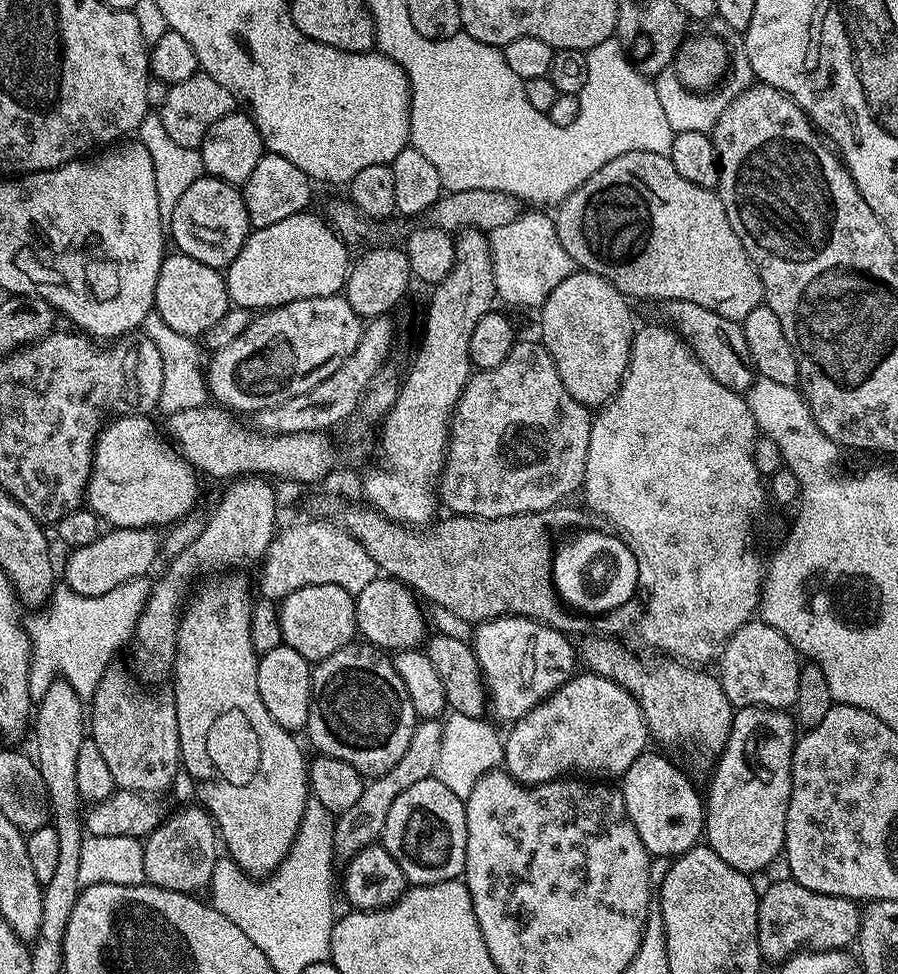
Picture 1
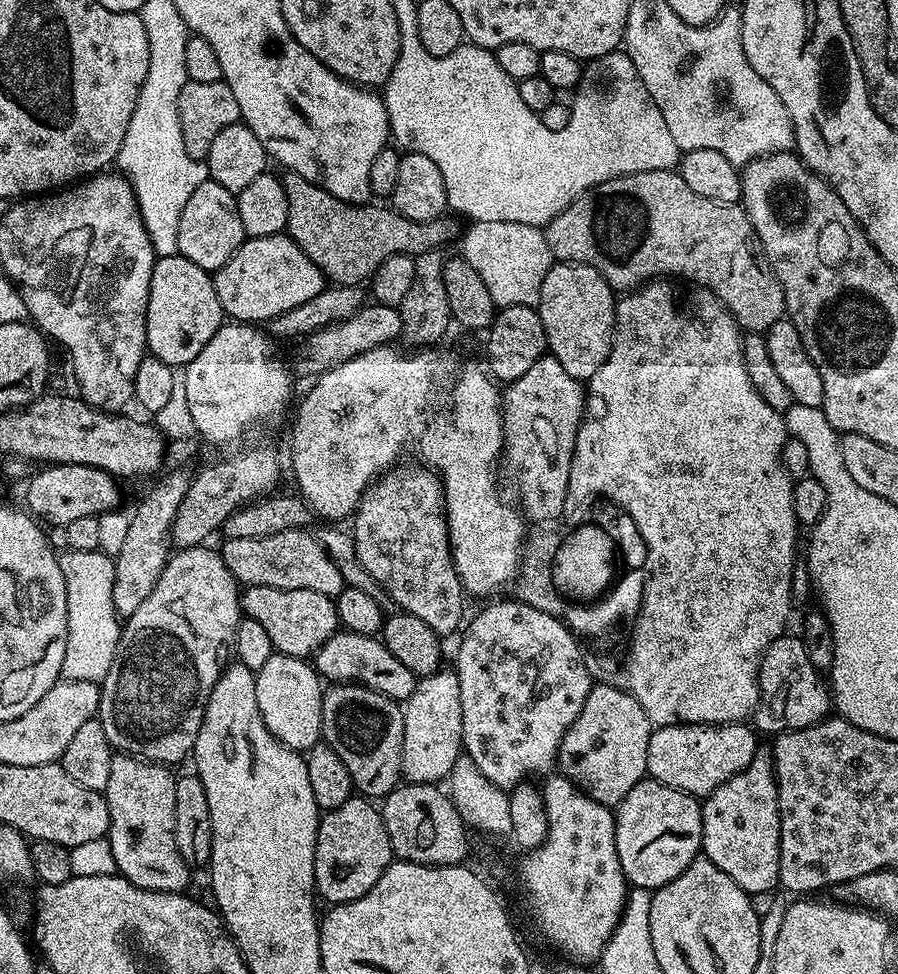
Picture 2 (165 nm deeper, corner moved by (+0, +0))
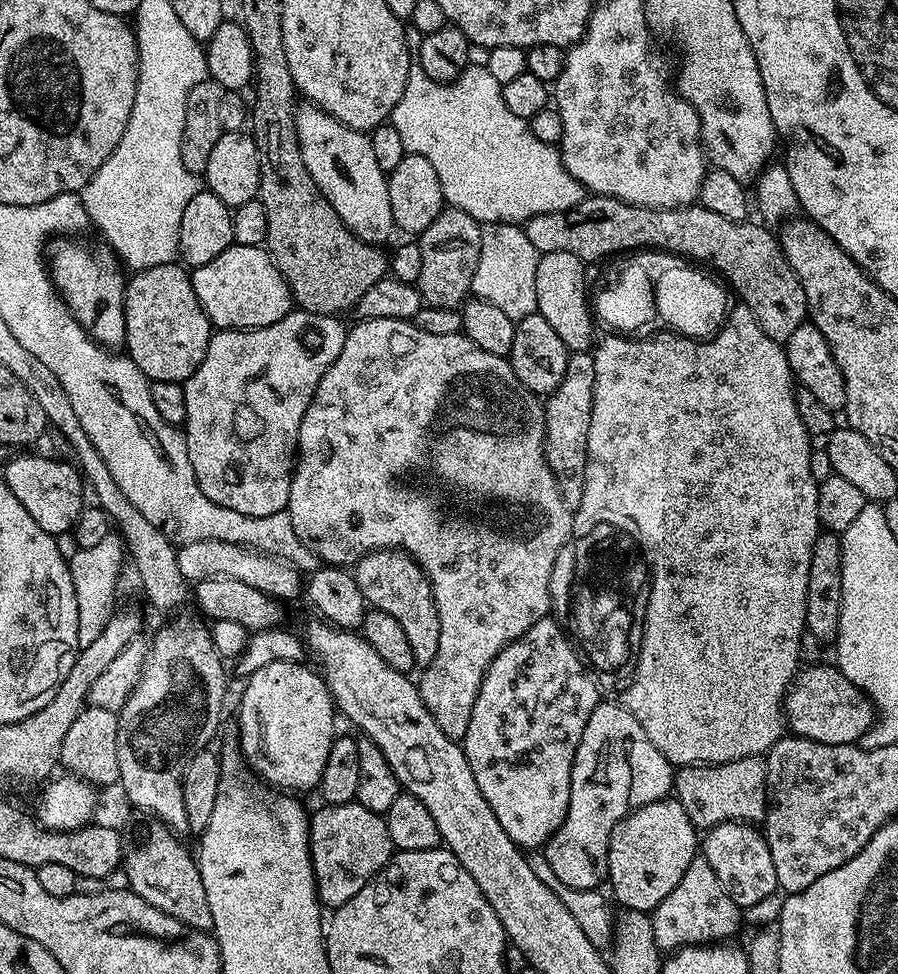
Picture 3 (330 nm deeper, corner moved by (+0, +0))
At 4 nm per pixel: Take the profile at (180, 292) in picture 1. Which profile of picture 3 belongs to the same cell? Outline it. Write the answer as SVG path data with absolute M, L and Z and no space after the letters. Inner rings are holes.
M176 262L141 268L127 277L124 290L124 317L126 330L123 347L126 349L126 355L134 362L134 366L138 366L138 370L142 370L142 374L148 376L149 381L178 384L189 380L194 370L198 370L214 331L211 322L208 321L208 315L198 302L198 294L194 294L189 269Z

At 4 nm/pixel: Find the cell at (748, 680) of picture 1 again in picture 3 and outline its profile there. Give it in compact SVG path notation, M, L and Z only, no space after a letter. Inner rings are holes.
M812 662L807 665L808 669L797 671L796 679L784 698L787 727L797 736L826 742L830 746L857 743L872 728L874 705L861 688L840 673L839 667L824 663Z

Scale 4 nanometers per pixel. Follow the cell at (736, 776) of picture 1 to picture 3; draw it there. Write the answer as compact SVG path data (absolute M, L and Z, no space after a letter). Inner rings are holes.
M731 820L707 829L702 836L702 854L706 862L714 866L718 882L726 886L730 898L734 898L734 902L742 910L777 891L774 858L770 858L770 846L763 831L751 823Z

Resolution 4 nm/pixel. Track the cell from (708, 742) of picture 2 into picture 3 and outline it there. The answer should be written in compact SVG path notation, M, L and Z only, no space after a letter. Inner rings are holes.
M747 756L725 764L694 764L684 766L674 776L674 796L679 800L686 818L698 830L707 830L731 820L763 821L768 802L767 763L761 757Z

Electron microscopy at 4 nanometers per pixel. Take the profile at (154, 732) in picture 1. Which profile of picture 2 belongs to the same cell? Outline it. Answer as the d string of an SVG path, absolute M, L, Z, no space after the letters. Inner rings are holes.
M116 754L110 762L110 782L106 782L102 793L110 814L106 839L113 851L116 872L134 882L134 886L155 892L184 892L190 872L190 865L182 858L182 854L178 854L178 842L174 838L174 790L177 777L172 776L172 772L173 769L168 766Z

